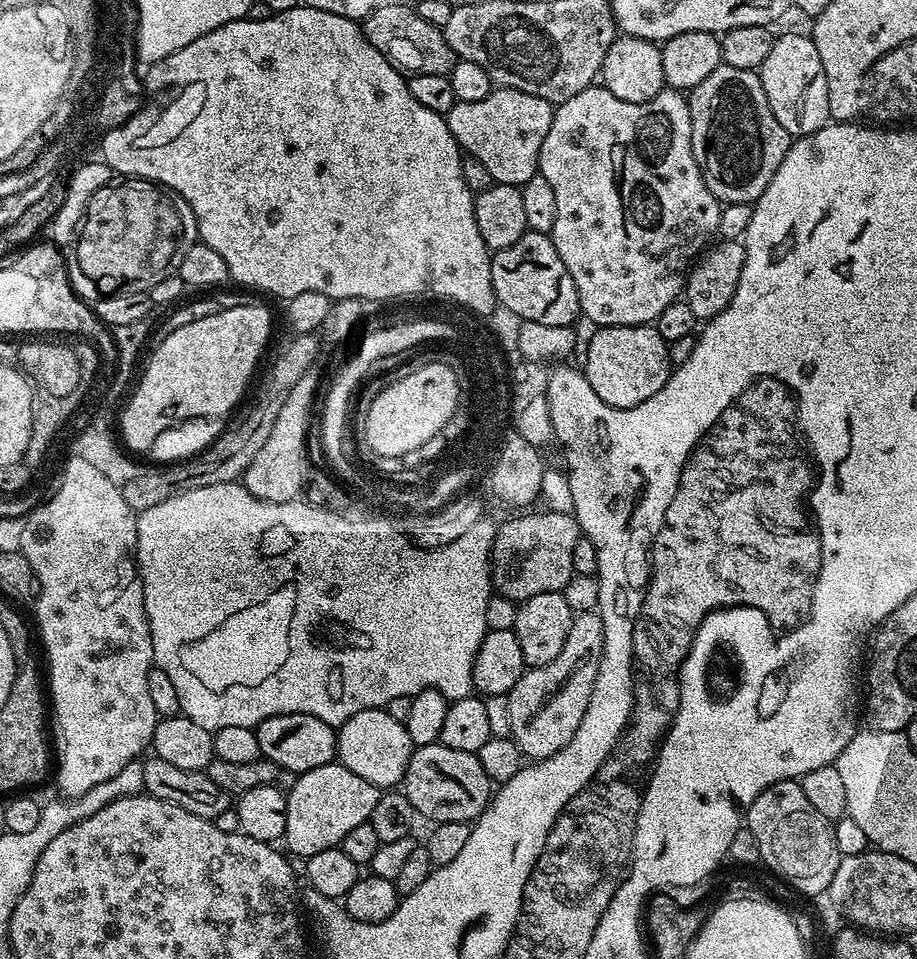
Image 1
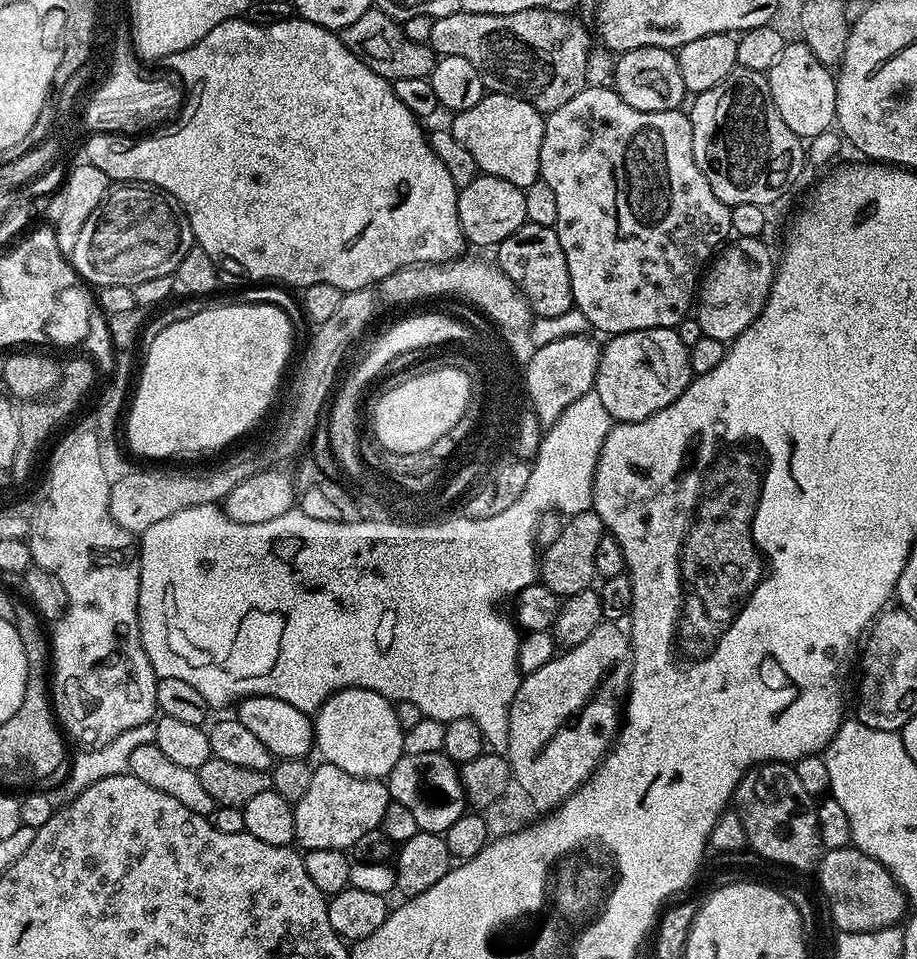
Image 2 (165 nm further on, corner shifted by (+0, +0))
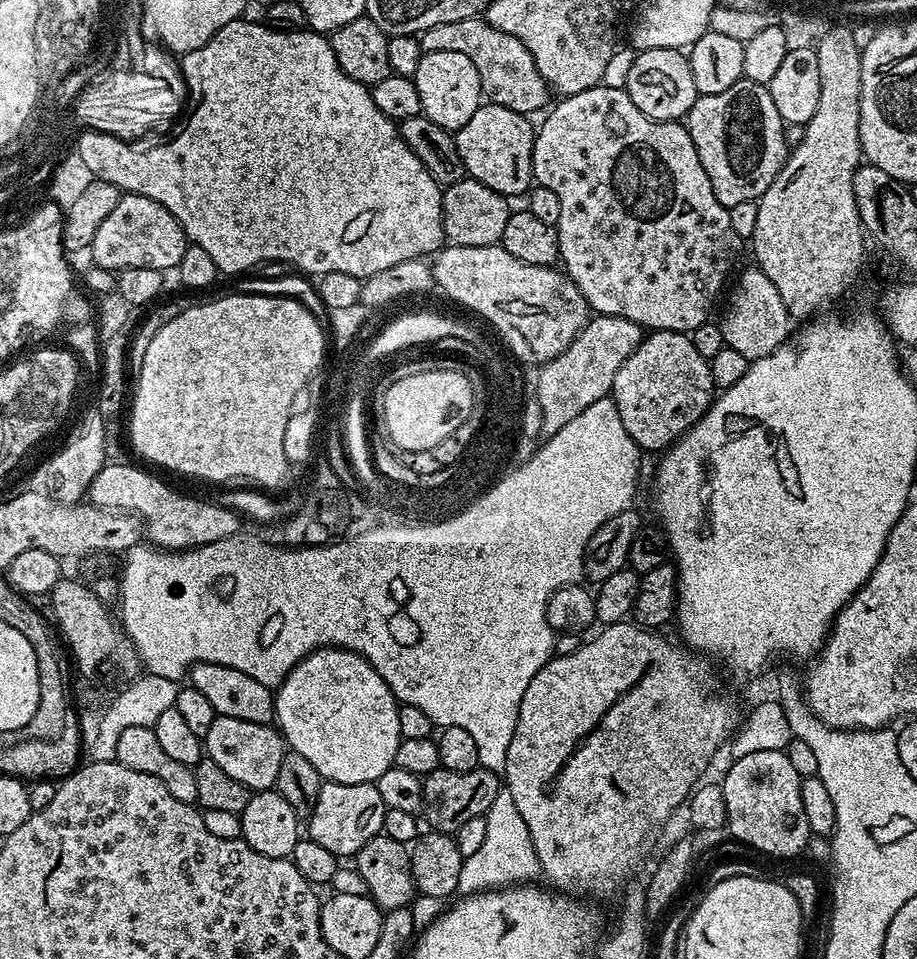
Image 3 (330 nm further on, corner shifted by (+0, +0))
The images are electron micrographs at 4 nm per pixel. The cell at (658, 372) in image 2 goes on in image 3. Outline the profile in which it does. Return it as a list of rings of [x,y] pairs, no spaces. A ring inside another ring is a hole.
[[[652,330],[614,374],[610,399],[618,410],[618,418],[622,418],[622,426],[626,426],[626,434],[645,453],[660,454],[689,432],[712,405],[711,366],[694,350],[691,335]]]

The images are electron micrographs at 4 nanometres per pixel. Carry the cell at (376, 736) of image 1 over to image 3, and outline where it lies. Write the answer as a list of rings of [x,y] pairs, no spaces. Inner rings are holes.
[[[320,648],[311,652],[290,670],[290,674],[275,689],[278,731],[291,751],[302,754],[325,781],[334,784],[371,784],[396,763],[400,731],[396,695],[386,686],[382,674],[370,666],[365,656],[349,648]]]

